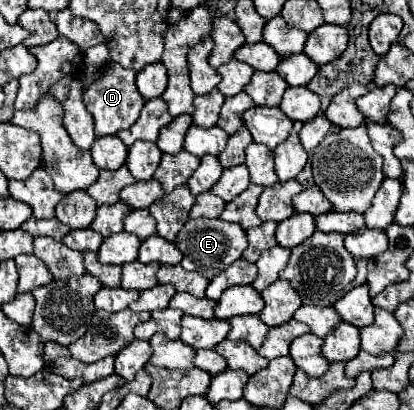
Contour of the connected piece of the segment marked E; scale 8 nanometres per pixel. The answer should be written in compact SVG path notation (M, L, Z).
M188 218L182 230L178 232L176 246L184 254L180 266L184 270L194 270L204 278L212 280L216 274L224 272L232 262L242 258L242 250L248 246L246 230L236 224L228 224L220 218Z

